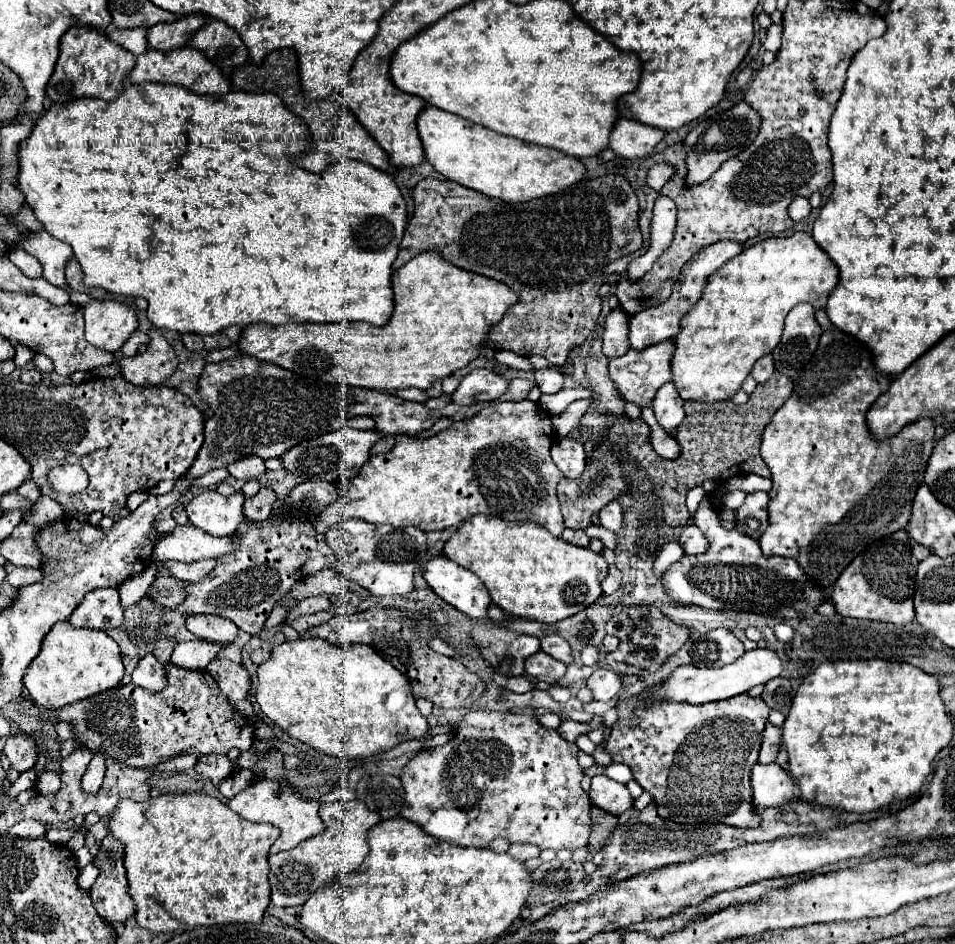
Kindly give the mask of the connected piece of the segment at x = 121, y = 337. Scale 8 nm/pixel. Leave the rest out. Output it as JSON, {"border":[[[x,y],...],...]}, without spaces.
{"border":[[[93,301],[85,309],[85,339],[109,353],[115,353],[123,347],[127,337],[137,329],[137,315],[131,307],[119,301]]]}

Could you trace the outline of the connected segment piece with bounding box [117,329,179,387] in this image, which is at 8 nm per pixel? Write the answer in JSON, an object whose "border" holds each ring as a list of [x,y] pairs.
{"border":[[[151,329],[149,339],[151,341],[143,355],[137,353],[133,357],[121,357],[117,361],[123,379],[139,387],[161,385],[165,379],[169,379],[175,373],[179,365],[173,347],[167,343],[161,331]]]}

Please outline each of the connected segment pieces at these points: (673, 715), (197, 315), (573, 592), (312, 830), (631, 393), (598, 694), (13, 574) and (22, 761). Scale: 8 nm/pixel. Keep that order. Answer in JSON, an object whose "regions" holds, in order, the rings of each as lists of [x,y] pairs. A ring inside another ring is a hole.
{"regions":[[[[657,685],[619,702],[618,720],[611,728],[605,747],[611,759],[633,769],[635,781],[651,793],[657,813],[663,819],[695,823],[695,803],[715,803],[715,807],[719,807],[719,811],[715,811],[715,823],[743,829],[757,827],[759,819],[751,807],[749,771],[757,763],[769,707],[761,697],[741,693],[705,705],[665,701],[651,707],[651,711],[634,715],[633,707],[645,701]]],[[[127,83],[125,91],[113,101],[83,97],[71,103],[51,105],[51,109],[35,123],[33,133],[19,145],[17,183],[43,229],[71,245],[73,257],[85,275],[83,283],[115,295],[145,297],[149,301],[147,317],[157,327],[199,335],[213,335],[229,325],[245,327],[259,321],[273,325],[367,321],[381,327],[393,313],[391,265],[405,231],[405,201],[389,173],[385,175],[385,171],[361,161],[337,161],[332,163],[335,165],[325,165],[325,171],[311,171],[315,173],[295,167],[289,157],[303,151],[307,143],[307,131],[303,127],[305,125],[285,109],[279,97],[271,93],[231,91],[227,95],[195,95],[185,87],[163,83]]],[[[475,515],[463,521],[457,533],[445,543],[445,555],[451,561],[473,571],[487,587],[491,601],[497,607],[501,607],[509,617],[541,621],[541,623],[557,623],[595,603],[597,597],[603,593],[601,581],[607,577],[609,571],[609,565],[601,553],[557,539],[537,523],[503,521],[499,517],[489,517],[489,515]]],[[[257,781],[251,787],[243,790],[239,795],[235,795],[229,801],[229,807],[233,809],[239,817],[253,822],[273,823],[275,827],[279,827],[281,835],[279,839],[273,843],[271,853],[281,853],[287,849],[293,849],[295,845],[299,845],[301,841],[319,835],[325,825],[319,817],[319,801],[317,799],[303,799],[297,791],[293,791],[291,787],[283,787],[275,781]]],[[[665,339],[663,343],[657,343],[655,347],[647,347],[647,351],[629,349],[623,357],[613,357],[609,365],[611,365],[609,375],[613,383],[617,385],[621,397],[645,407],[655,397],[657,389],[663,383],[671,381],[671,339]]],[[[595,669],[595,673],[587,679],[587,687],[593,691],[593,699],[595,701],[611,701],[619,687],[621,687],[621,679],[615,671],[611,669]]],[[[11,563],[5,565],[5,581],[13,587],[23,587],[23,585],[29,585],[29,583],[35,583],[35,581],[41,581],[43,575],[39,569],[27,569],[27,567],[15,567]]],[[[10,735],[4,746],[4,754],[11,761],[11,767],[17,771],[29,771],[35,766],[41,753],[37,738],[21,735]],[[29,747],[29,749],[27,749]]]]}

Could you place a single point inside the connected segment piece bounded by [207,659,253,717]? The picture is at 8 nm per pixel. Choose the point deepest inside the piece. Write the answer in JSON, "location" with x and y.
{"location":[234,681]}

